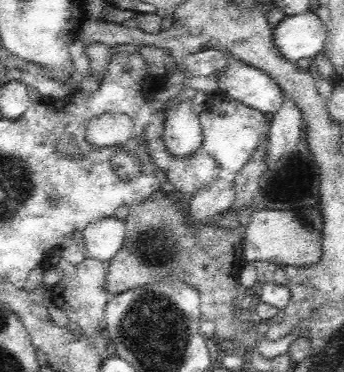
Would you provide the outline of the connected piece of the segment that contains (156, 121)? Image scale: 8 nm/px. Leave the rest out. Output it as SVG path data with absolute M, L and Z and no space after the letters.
M168 109L154 112L147 123L145 140L153 163L167 173L169 183L183 193L197 193L203 185L219 177L219 164L206 152L197 151L192 156L177 158L167 152L162 136Z

